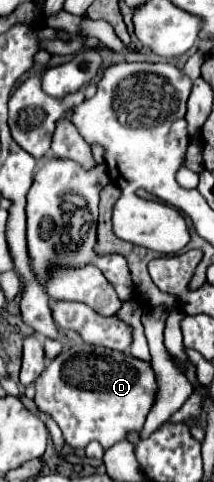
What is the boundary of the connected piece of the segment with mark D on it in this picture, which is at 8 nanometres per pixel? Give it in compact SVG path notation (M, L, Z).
M74 343L64 347L64 355L46 365L34 387L36 407L56 421L72 449L86 449L90 441L98 441L108 449L124 441L128 433L142 429L148 411L156 403L158 381L148 361L100 345Z

